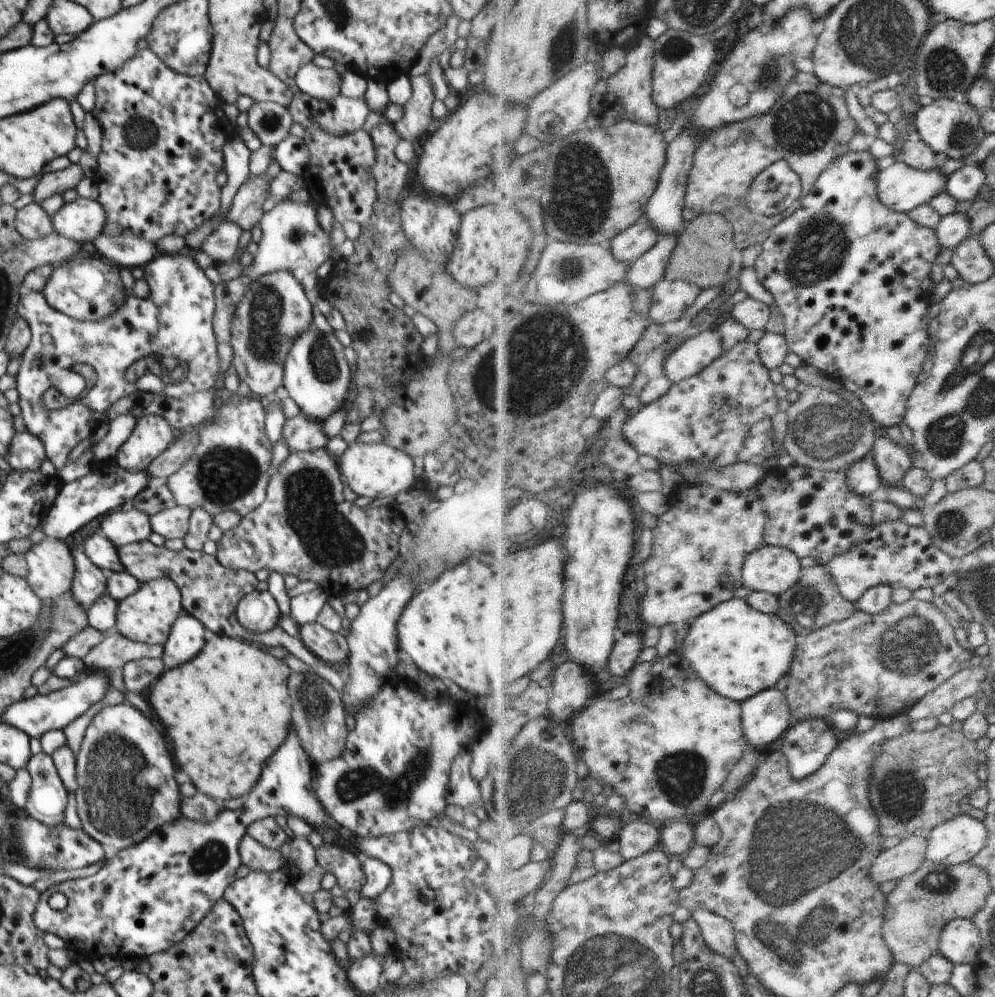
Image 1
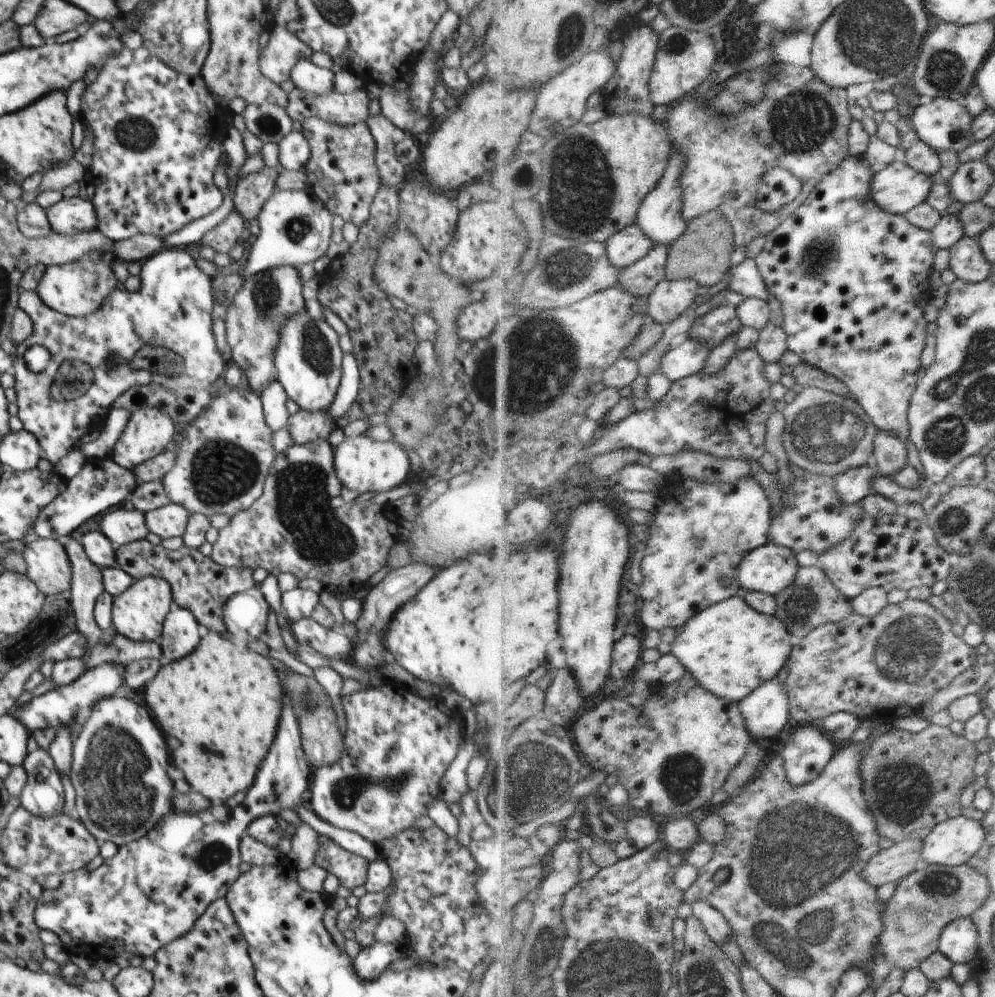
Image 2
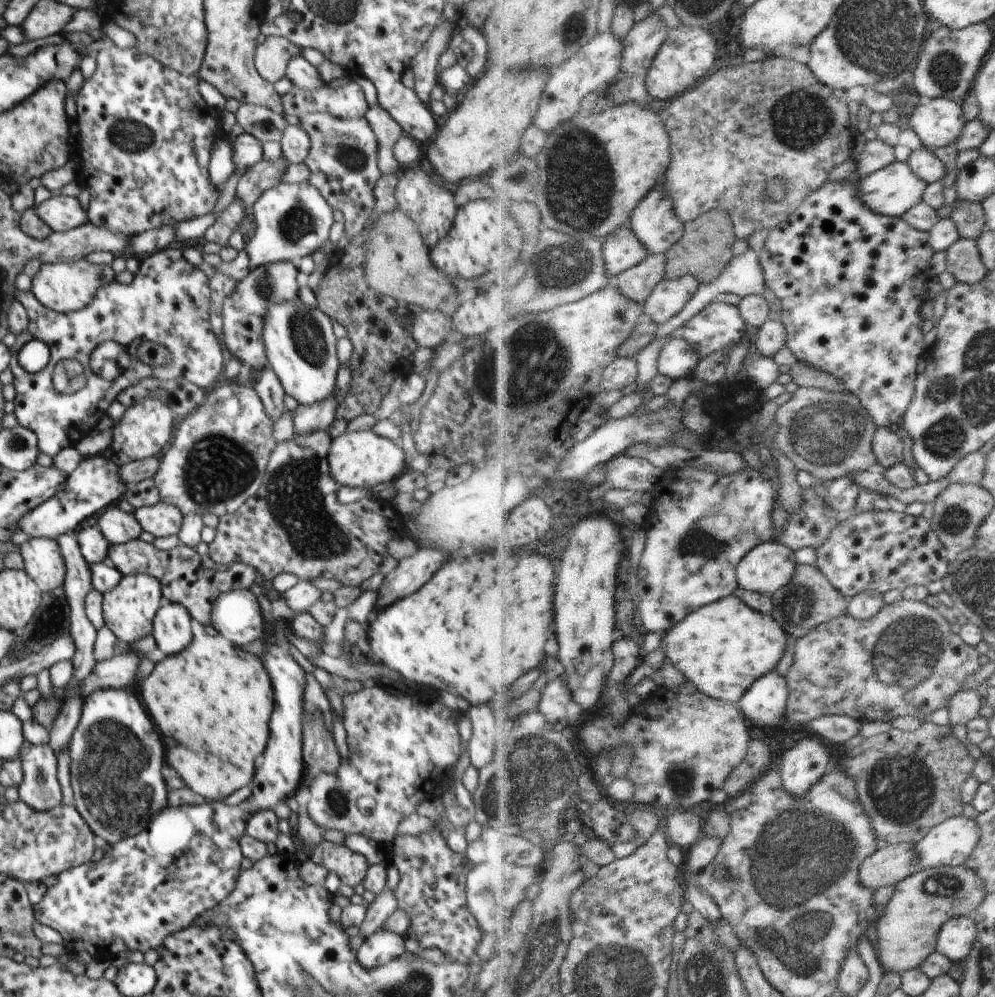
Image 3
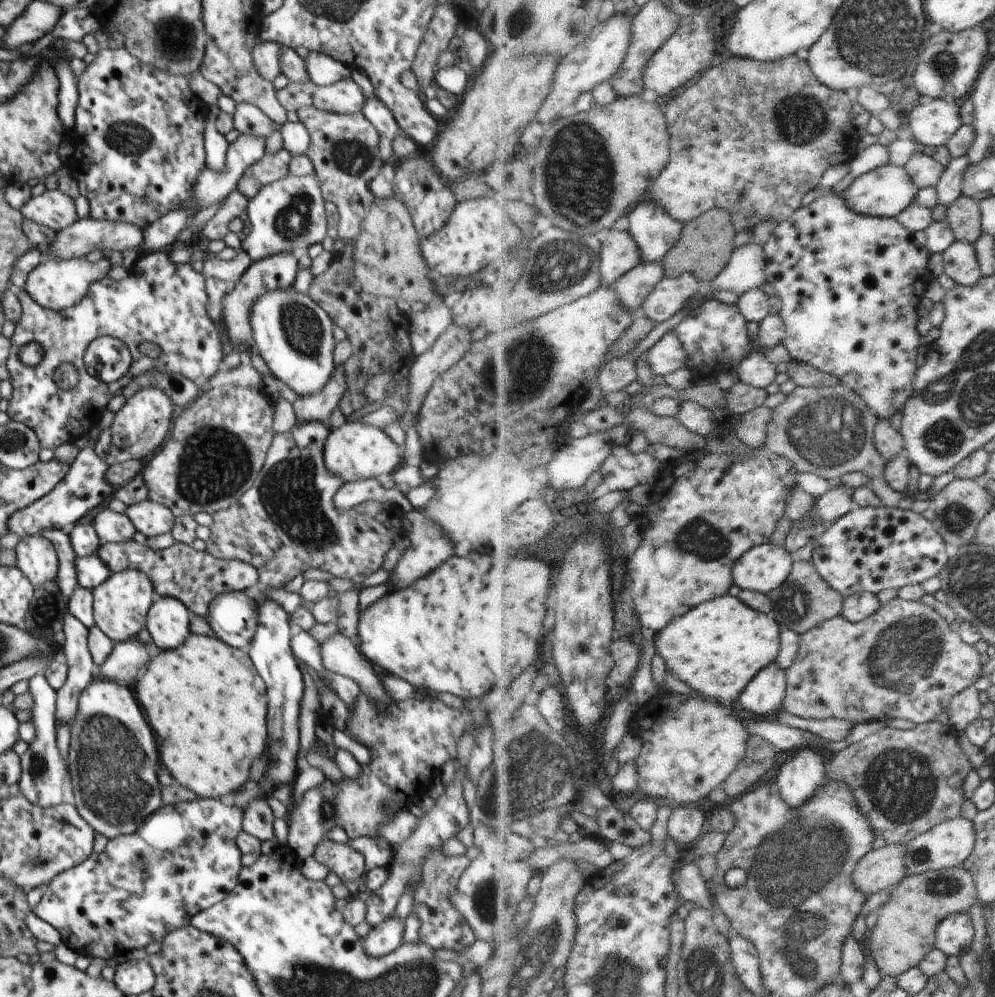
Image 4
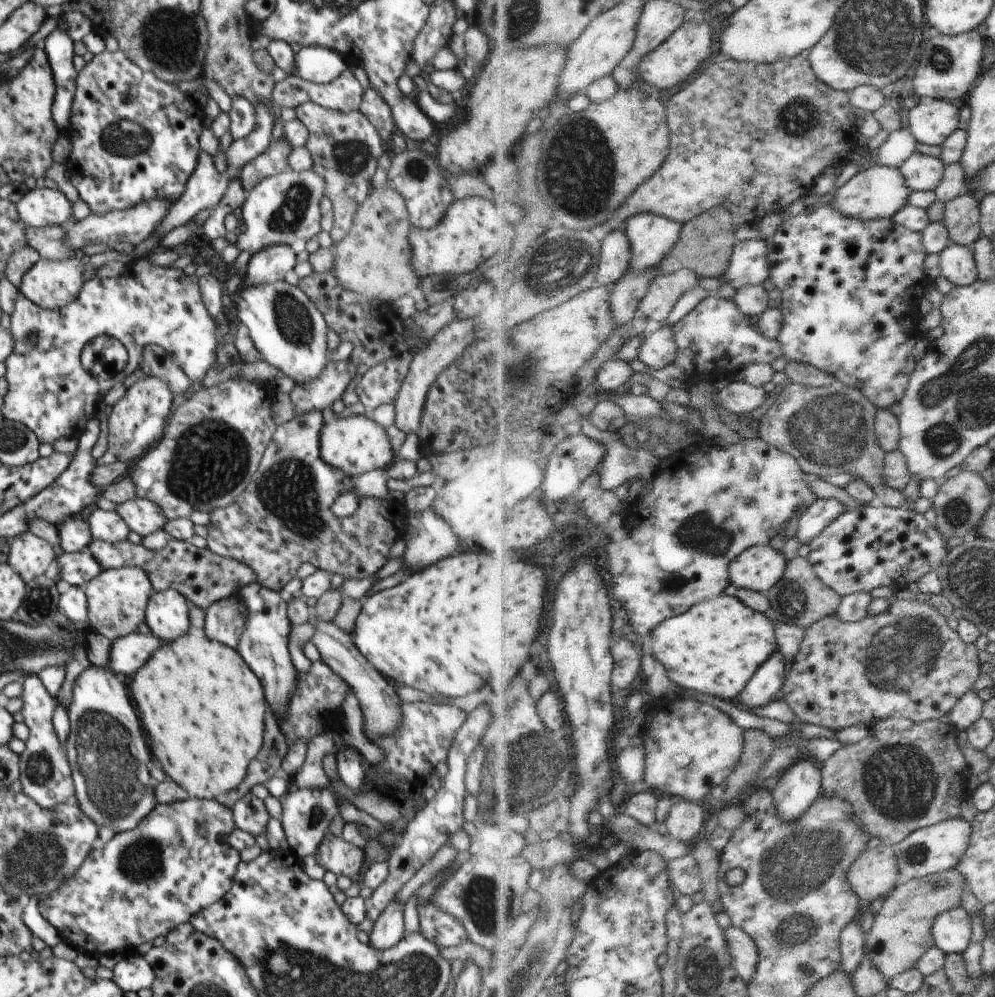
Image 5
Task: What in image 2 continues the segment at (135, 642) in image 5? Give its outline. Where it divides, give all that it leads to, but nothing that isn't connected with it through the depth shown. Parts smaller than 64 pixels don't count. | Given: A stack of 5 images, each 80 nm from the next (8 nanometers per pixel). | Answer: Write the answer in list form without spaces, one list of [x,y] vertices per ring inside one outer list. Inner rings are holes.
[[[104,663],[103,665],[87,668],[74,682],[57,686],[46,694],[35,696],[25,705],[16,707],[9,713],[16,717],[28,731],[44,730],[54,727],[64,727],[72,723],[76,716],[84,710],[90,710],[99,700],[116,694],[116,690],[125,681],[124,666]]]

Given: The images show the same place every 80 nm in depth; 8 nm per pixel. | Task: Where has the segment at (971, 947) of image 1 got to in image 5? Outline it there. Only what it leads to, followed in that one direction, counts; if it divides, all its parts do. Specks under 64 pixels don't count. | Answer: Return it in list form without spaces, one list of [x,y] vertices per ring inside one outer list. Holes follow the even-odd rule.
[[[962,907],[944,912],[940,919],[936,920],[934,934],[937,946],[946,955],[962,954],[972,938],[970,916],[962,910]]]

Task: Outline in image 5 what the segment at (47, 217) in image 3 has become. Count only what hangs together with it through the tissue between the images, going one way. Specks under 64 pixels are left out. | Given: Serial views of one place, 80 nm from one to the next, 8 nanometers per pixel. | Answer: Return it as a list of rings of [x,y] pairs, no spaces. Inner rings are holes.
[[[31,189],[16,204],[18,216],[26,226],[67,226],[73,215],[72,203],[59,189]]]

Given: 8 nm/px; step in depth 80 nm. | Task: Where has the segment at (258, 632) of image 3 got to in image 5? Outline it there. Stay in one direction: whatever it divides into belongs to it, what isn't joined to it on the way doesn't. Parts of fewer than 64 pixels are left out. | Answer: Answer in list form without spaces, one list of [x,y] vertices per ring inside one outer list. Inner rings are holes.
[[[236,595],[212,603],[205,610],[206,636],[236,649],[245,629],[247,610],[243,598],[241,601]]]

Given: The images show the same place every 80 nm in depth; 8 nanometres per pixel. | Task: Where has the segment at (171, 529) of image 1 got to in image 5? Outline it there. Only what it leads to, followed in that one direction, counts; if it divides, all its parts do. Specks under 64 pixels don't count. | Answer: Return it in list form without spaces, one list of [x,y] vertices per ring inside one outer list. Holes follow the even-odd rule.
[[[140,497],[119,504],[115,511],[142,537],[164,530],[169,522],[158,504]]]

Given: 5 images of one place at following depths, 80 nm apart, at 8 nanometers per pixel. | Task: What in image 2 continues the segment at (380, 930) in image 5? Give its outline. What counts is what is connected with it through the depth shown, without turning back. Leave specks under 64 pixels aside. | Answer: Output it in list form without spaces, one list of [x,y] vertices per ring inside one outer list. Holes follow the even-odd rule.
[[[374,942],[359,952],[352,966],[362,981],[373,981],[397,958],[400,958],[400,951],[395,944]]]

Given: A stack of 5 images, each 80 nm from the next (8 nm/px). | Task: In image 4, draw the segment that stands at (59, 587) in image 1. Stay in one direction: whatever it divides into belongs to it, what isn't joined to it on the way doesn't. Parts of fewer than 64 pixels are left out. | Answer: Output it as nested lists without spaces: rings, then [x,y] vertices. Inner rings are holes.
[[[25,536],[16,545],[17,566],[38,587],[54,581],[59,571],[55,546],[45,536]]]

